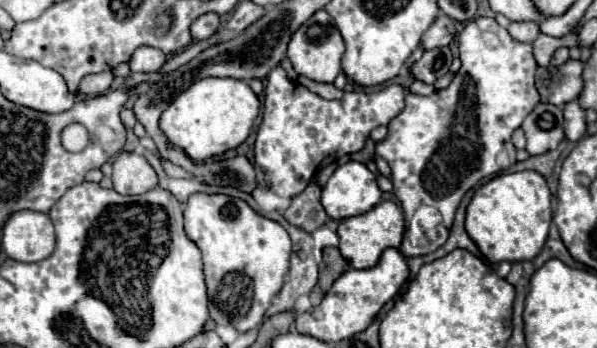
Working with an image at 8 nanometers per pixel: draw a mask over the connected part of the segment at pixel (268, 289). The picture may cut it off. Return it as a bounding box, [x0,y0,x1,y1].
[183,193,289,331]

